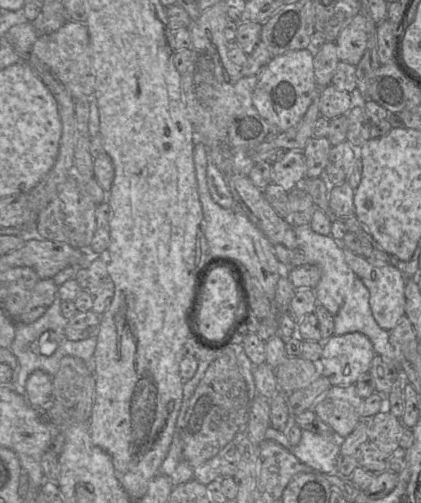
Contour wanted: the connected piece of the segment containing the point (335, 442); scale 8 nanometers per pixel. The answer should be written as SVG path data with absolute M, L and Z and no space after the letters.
M303 430L299 444L292 447L291 451L303 464L319 473L336 473L342 439L335 433L320 435Z

